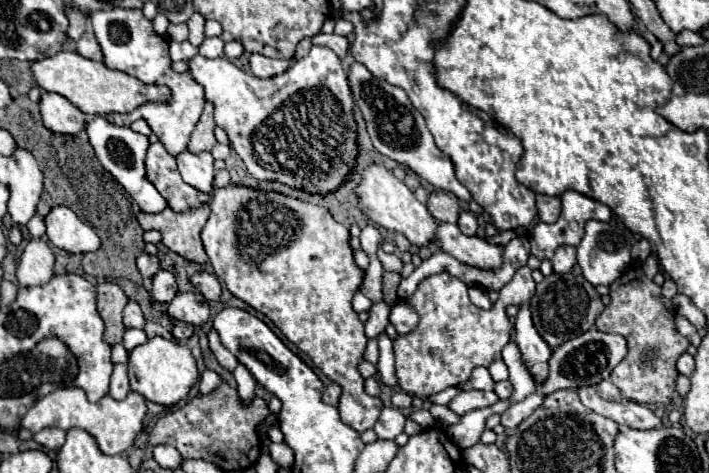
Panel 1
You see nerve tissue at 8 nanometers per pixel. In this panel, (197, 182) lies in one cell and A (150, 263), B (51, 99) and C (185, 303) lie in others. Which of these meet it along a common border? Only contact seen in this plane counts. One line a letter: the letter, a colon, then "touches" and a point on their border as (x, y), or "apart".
A: apart
B: apart
C: apart

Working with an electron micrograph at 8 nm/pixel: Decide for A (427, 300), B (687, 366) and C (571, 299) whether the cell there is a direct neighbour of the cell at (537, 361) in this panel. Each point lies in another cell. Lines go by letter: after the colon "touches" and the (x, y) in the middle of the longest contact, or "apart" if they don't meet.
A: touches (512, 329)
B: apart
C: touches (537, 329)

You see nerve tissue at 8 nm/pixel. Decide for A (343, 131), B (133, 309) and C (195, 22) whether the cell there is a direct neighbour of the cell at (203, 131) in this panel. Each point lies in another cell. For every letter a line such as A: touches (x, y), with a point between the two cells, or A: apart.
A: touches (213, 112)
B: apart
C: apart

